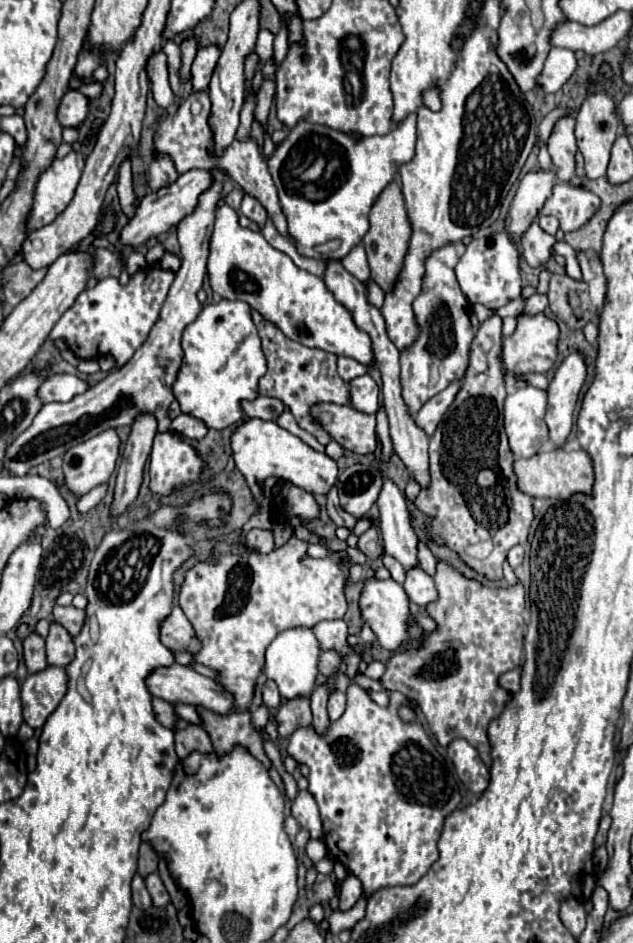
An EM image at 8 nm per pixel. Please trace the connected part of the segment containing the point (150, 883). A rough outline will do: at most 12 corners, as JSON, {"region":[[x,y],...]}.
{"region":[[159,873],[147,875],[145,885],[149,889],[155,907],[169,903]]}

